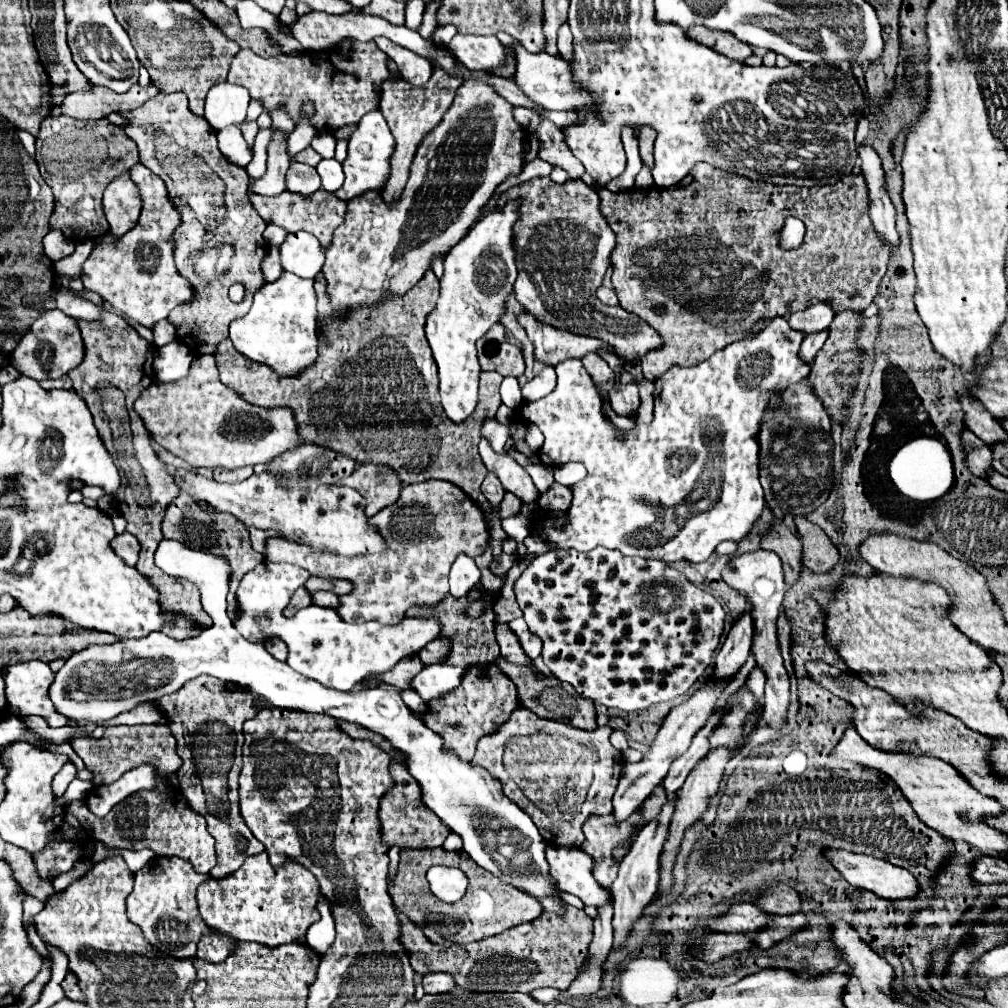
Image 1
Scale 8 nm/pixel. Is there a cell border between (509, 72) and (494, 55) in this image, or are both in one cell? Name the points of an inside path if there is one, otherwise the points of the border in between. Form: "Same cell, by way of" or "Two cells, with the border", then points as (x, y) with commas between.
Two cells, with the border (486, 71), (496, 67), (500, 67), (501, 64), (504, 64), (506, 56), (504, 46)

